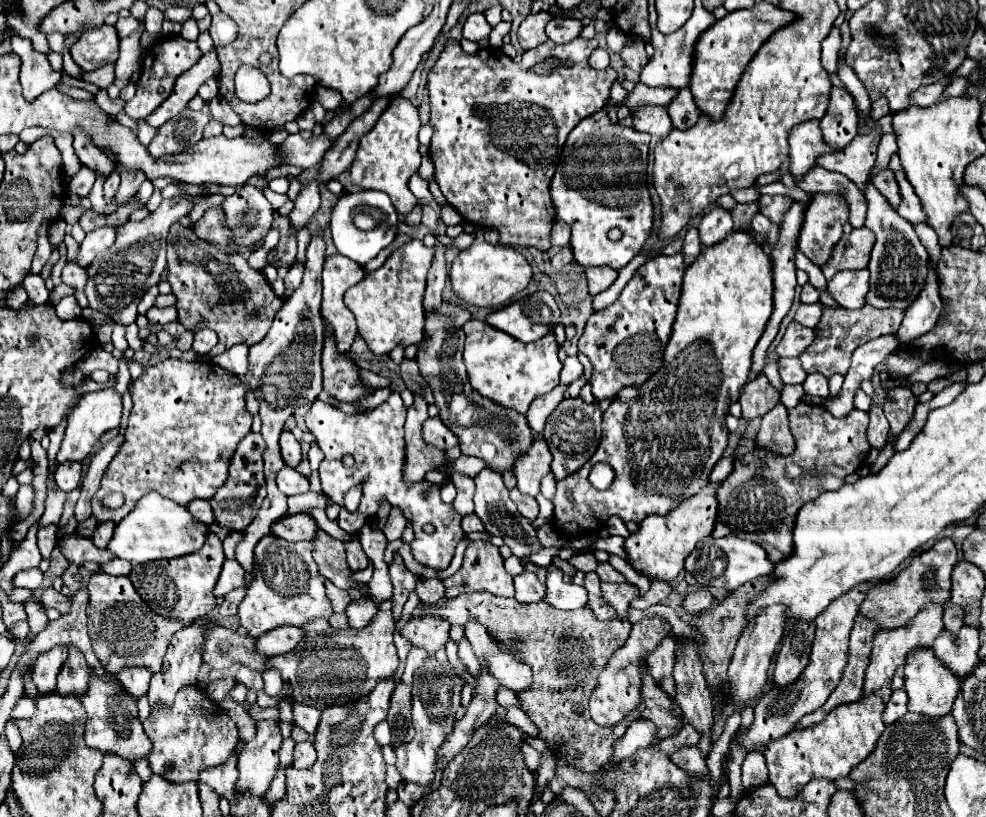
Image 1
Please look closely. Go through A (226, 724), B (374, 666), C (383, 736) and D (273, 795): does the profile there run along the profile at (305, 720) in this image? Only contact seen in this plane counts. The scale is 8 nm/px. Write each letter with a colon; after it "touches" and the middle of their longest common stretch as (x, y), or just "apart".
A: apart
B: touches (308, 705)
C: apart
D: apart

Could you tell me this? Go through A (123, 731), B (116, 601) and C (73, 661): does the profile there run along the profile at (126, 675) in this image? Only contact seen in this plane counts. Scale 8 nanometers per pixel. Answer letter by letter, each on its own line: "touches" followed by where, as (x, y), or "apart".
A: touches (124, 688)
B: touches (135, 666)
C: apart

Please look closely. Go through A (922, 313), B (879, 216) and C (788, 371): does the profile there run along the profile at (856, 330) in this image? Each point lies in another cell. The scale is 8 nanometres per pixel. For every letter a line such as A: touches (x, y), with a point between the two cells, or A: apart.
A: touches (901, 321)
B: touches (884, 308)
C: touches (802, 366)

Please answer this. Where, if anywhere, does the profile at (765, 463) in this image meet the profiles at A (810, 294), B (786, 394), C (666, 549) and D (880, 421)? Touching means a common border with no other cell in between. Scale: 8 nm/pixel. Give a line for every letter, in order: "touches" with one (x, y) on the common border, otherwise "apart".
A: apart
B: touches (795, 405)
C: touches (718, 509)
D: touches (867, 431)

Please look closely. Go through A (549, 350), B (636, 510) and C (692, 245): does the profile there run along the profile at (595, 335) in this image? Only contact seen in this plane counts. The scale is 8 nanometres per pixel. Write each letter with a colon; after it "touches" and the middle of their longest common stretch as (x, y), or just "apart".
A: apart
B: touches (666, 342)
C: touches (683, 259)

